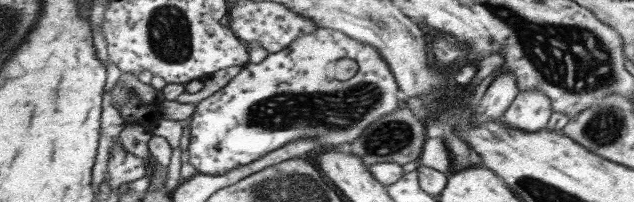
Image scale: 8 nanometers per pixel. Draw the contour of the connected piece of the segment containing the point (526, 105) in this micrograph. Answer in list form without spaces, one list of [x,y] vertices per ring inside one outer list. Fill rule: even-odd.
[[[534,89],[520,92],[501,121],[522,131],[540,131],[548,125],[552,113],[552,99],[542,89]]]

